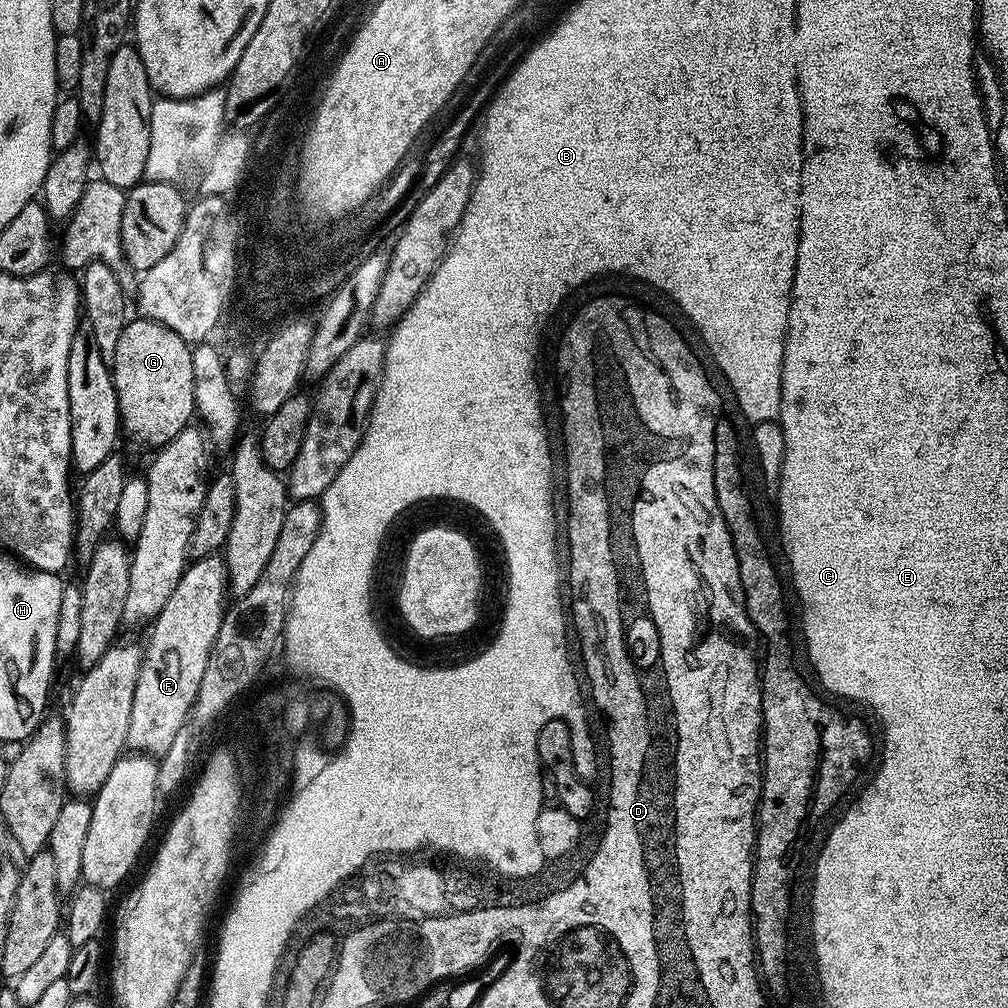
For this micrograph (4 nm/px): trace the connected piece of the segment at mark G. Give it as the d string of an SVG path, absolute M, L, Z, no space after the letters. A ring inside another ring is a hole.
M129 319L126 330L122 330L122 338L118 338L116 343L114 362L110 367L114 390L117 391L120 426L125 437L128 435L134 443L141 444L142 447L148 448L147 450L155 450L170 442L183 428L193 423L196 399L194 398L192 348L174 330L154 320Z

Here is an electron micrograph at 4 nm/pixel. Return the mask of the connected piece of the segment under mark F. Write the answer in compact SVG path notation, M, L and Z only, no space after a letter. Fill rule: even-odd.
M223 555L195 557L182 578L178 578L174 594L170 594L166 606L162 606L150 625L148 648L146 644L142 652L128 731L127 747L133 753L161 758L173 745L178 730L189 723L198 686L202 686L202 674L206 662L210 662L210 650L214 638L218 638L229 600Z

